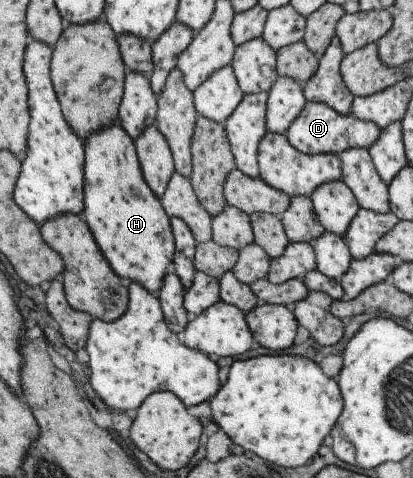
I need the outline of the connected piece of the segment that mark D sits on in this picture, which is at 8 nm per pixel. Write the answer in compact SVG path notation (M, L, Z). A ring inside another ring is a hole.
M306 101L284 135L289 144L304 155L318 155L319 153L336 155L353 147L367 150L369 145L377 140L379 131L380 128L373 122L357 120L350 113L342 115L325 103Z

